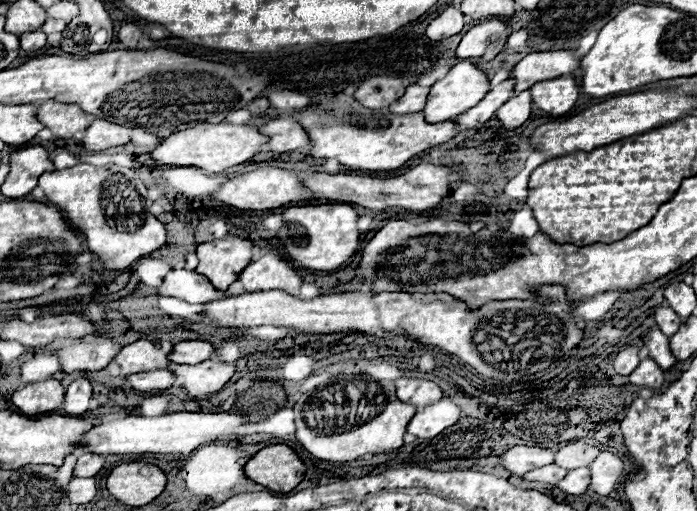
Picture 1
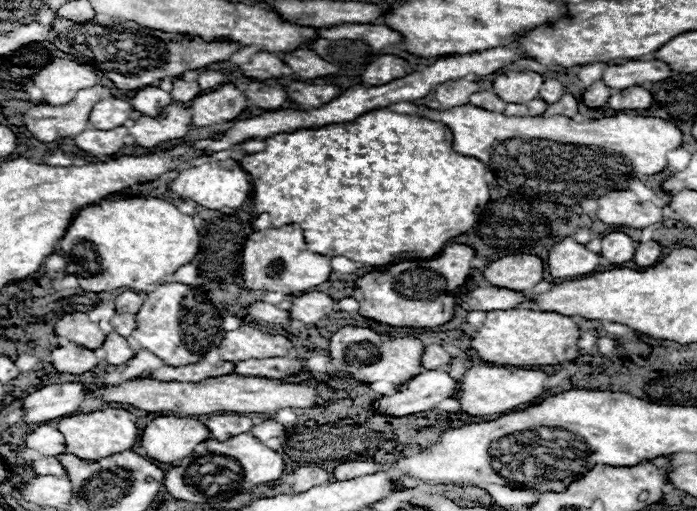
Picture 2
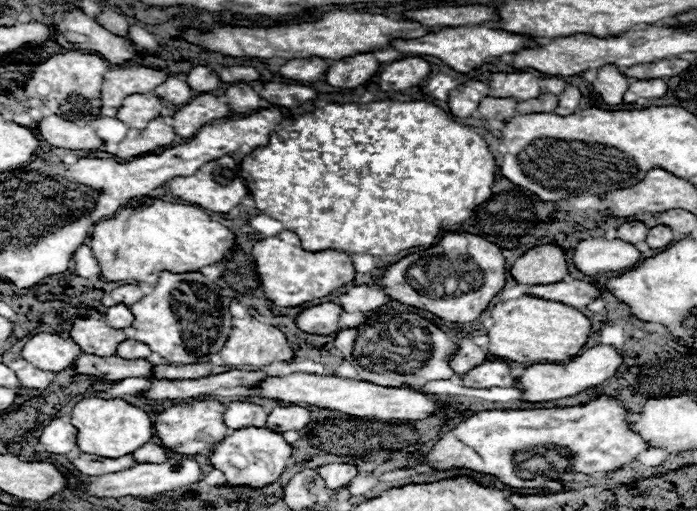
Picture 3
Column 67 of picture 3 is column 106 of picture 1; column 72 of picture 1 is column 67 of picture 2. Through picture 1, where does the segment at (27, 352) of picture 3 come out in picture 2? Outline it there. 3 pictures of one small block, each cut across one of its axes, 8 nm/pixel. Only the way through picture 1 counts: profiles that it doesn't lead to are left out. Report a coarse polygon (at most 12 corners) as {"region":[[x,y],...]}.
{"region":[[76,346],[52,350],[58,372],[84,374],[98,364],[92,350]]}

